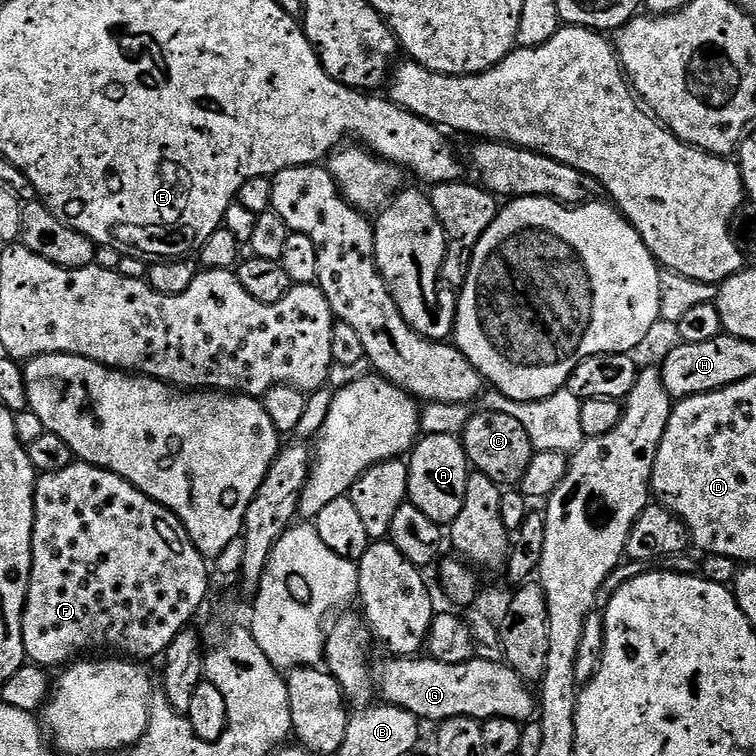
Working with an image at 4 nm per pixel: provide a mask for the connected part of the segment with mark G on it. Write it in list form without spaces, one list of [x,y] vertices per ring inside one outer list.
[[[388,658],[374,676],[378,685],[378,692],[382,695],[383,703],[392,704],[395,708],[410,710],[421,722],[436,720],[443,722],[450,718],[471,718],[481,722],[490,718],[510,718],[521,722],[528,722],[537,715],[538,700],[530,689],[529,681],[522,679],[520,675],[508,667],[507,663],[495,664],[492,661],[484,661],[473,658],[466,662],[447,664],[431,658]]]

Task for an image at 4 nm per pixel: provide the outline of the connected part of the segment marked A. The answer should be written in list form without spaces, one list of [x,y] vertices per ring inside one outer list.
[[[446,434],[425,435],[413,447],[408,466],[408,500],[426,514],[426,518],[441,526],[451,525],[462,510],[466,498],[466,482],[470,465],[460,436]]]

